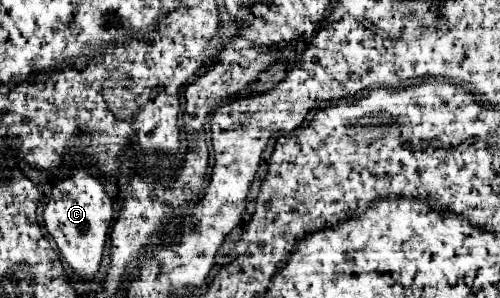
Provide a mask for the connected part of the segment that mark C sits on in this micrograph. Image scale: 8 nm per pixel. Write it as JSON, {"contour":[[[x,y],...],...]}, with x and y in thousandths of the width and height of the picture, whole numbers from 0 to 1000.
{"contour":[[[164,560],[148,567],[144,594],[128,601],[104,634],[104,661],[88,701],[88,755],[128,883],[136,883],[136,896],[148,903],[164,943],[180,943],[196,916],[224,735],[224,668],[208,641],[208,621]]]}

